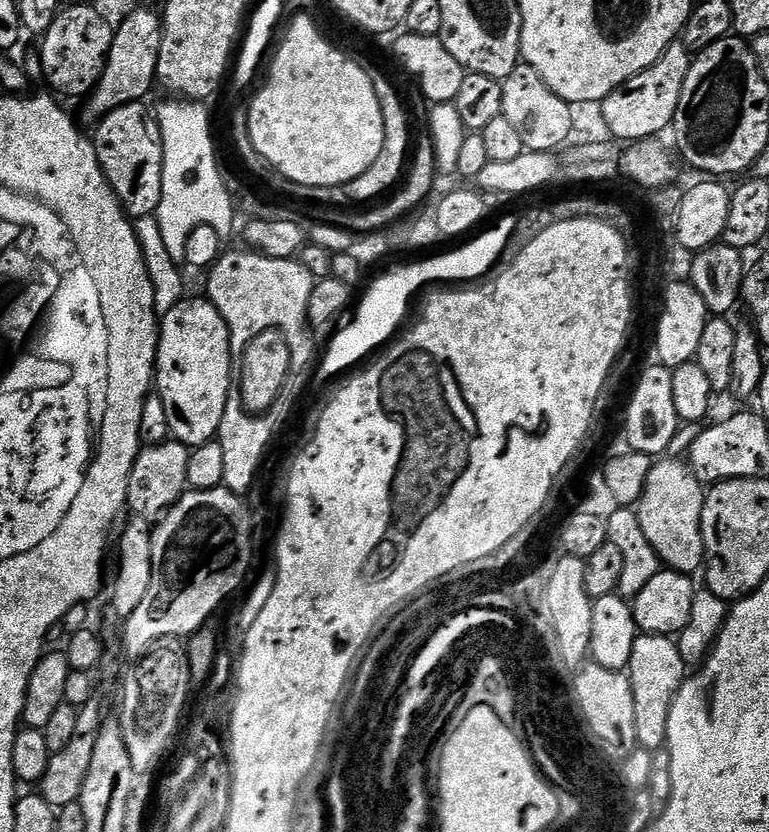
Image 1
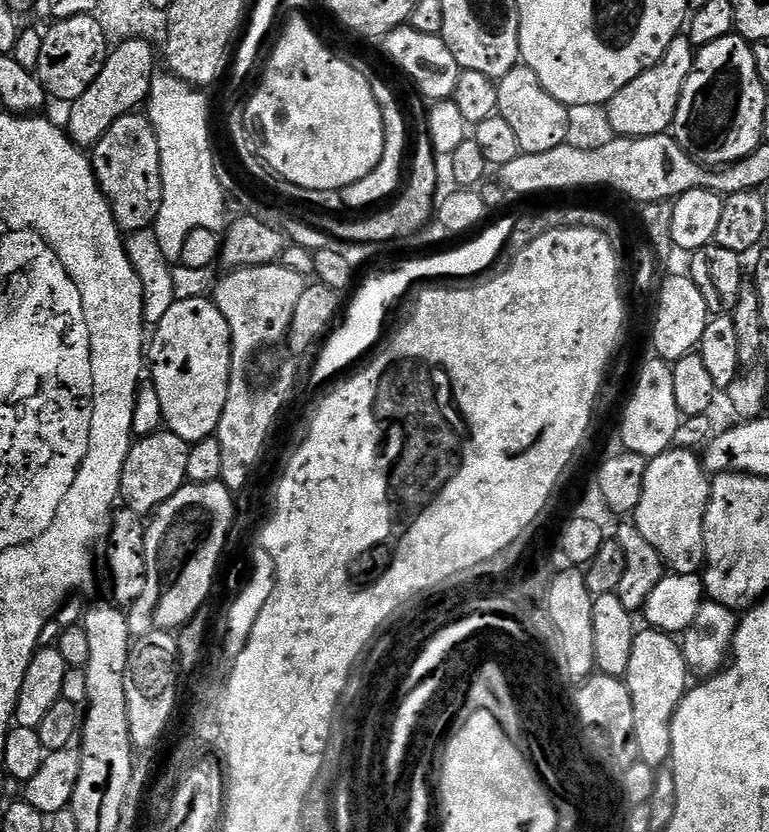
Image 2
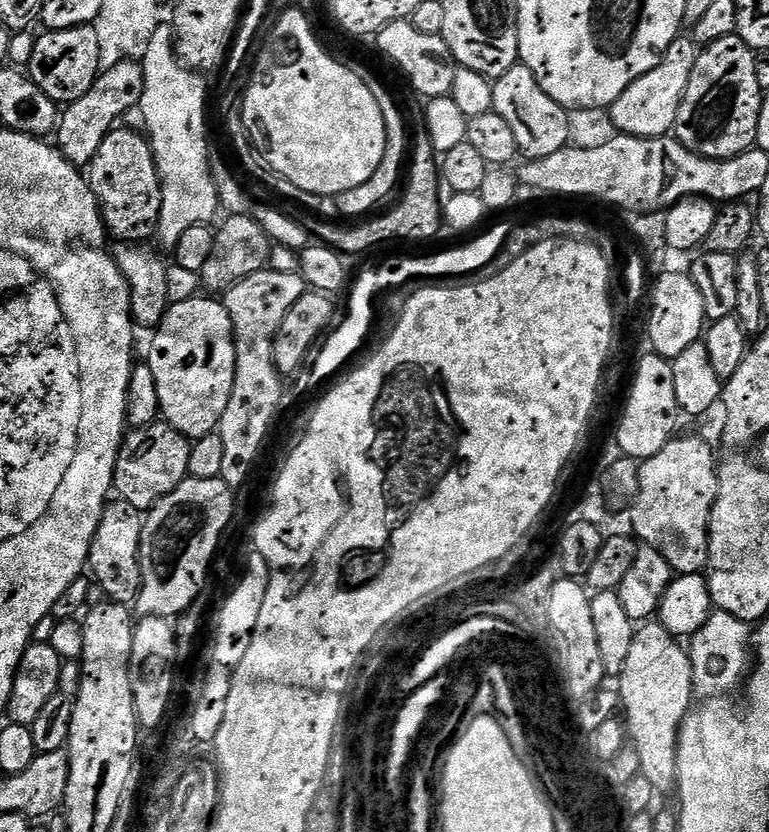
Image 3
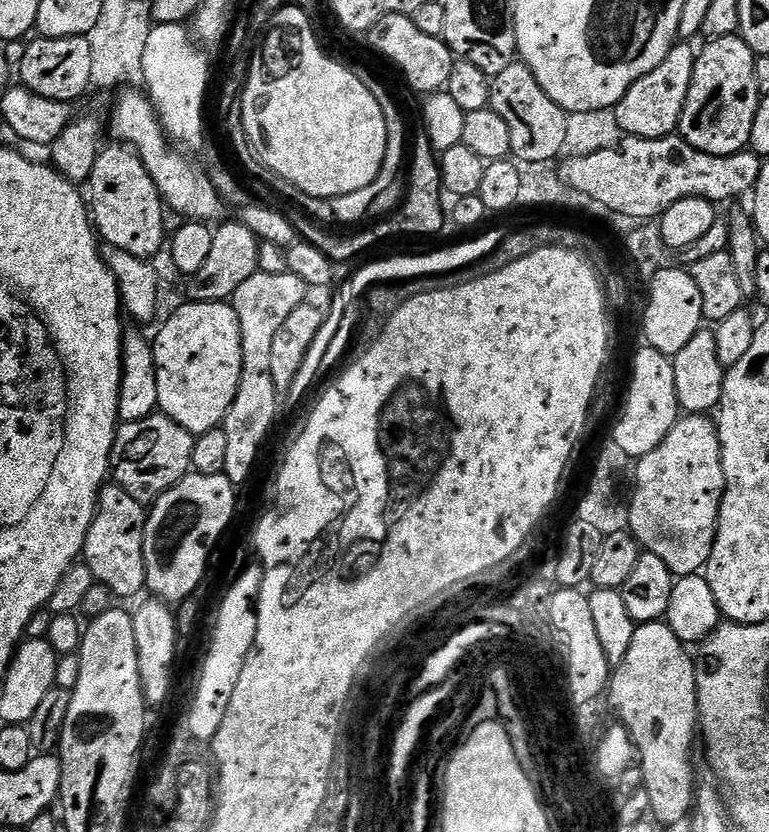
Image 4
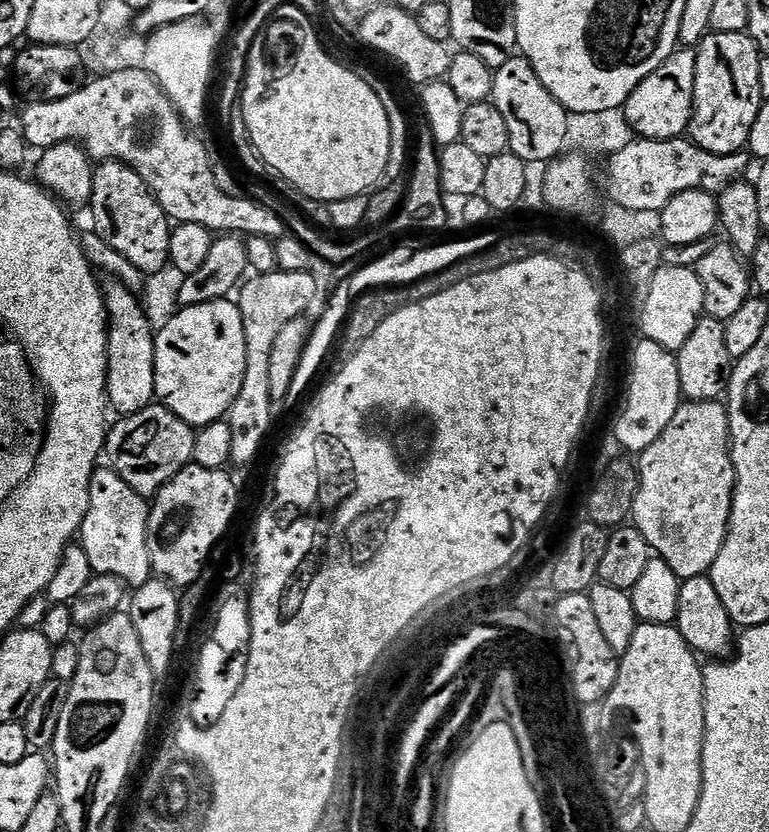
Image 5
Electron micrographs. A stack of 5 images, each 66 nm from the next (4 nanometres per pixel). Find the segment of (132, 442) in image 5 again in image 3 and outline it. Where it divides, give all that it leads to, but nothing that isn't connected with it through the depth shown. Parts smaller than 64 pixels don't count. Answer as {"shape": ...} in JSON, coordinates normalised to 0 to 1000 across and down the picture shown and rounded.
{"shape":[[[217,507],[170,516],[156,532],[156,544],[146,576],[150,595],[169,603],[169,608],[176,611],[199,611],[244,572],[248,540],[246,525],[239,524],[229,514],[222,514]]]}

